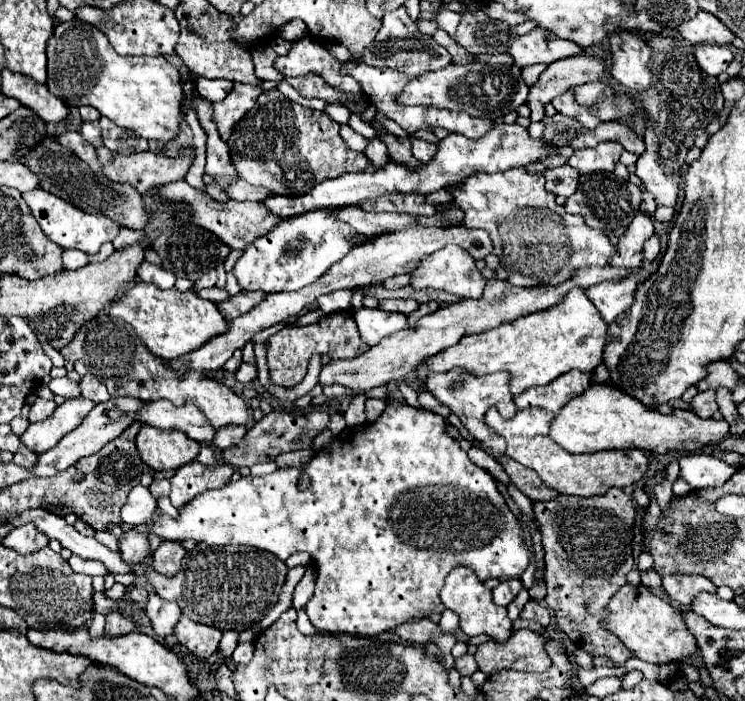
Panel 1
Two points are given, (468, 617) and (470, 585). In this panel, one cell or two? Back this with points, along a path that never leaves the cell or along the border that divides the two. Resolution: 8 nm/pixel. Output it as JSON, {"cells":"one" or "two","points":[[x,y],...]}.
{"cells":"one","points":[[470,601]]}

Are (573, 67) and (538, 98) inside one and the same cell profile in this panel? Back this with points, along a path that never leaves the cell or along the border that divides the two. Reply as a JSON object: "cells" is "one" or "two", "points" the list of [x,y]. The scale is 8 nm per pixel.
{"cells":"one","points":[[563,83]]}

